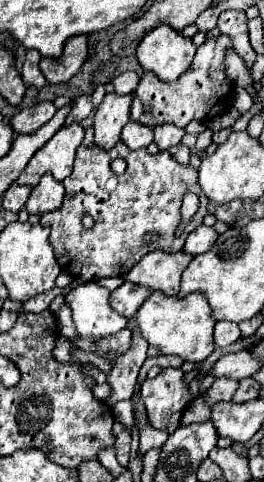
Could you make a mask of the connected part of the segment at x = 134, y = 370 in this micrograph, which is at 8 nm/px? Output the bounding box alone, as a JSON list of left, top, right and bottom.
[108,320,148,402]

